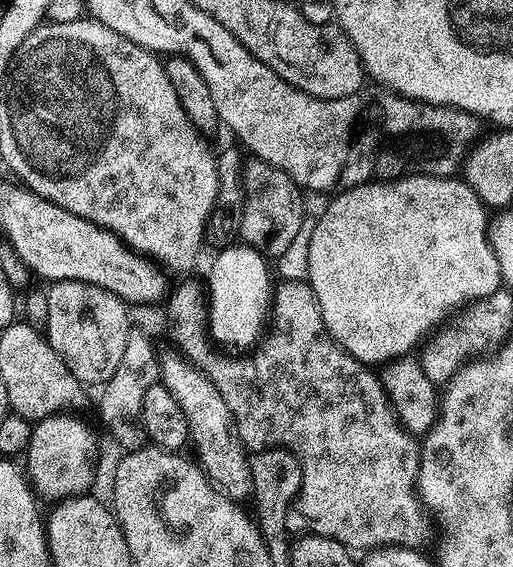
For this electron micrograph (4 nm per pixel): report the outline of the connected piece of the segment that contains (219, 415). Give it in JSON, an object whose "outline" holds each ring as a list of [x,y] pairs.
{"outline":[[[173,354],[161,356],[160,381],[168,389],[168,393],[176,397],[180,409],[184,409],[184,417],[188,417],[190,443],[198,450],[198,466],[226,498],[235,501],[249,500],[253,489],[250,476],[251,456],[238,435],[234,418],[224,397],[220,397],[216,385],[212,385],[193,364],[186,362],[181,354]]]}

